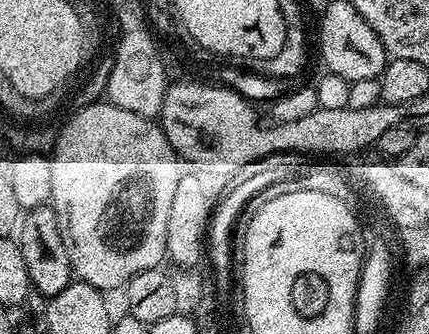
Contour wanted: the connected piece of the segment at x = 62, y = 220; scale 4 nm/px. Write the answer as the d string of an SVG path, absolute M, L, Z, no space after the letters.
M95 101L81 110L75 110L66 123L66 128L58 131L58 142L54 144L52 158L52 197L50 203L56 213L56 221L60 225L60 237L64 237L64 249L68 249L70 270L81 282L92 285L97 291L111 293L125 288L126 282L136 273L144 273L148 269L158 267L161 259L167 258L166 238L168 237L168 213L172 210L172 197L176 193L176 181L180 174L180 156L172 149L166 134L153 118L137 115L128 109L120 109L109 101Z

